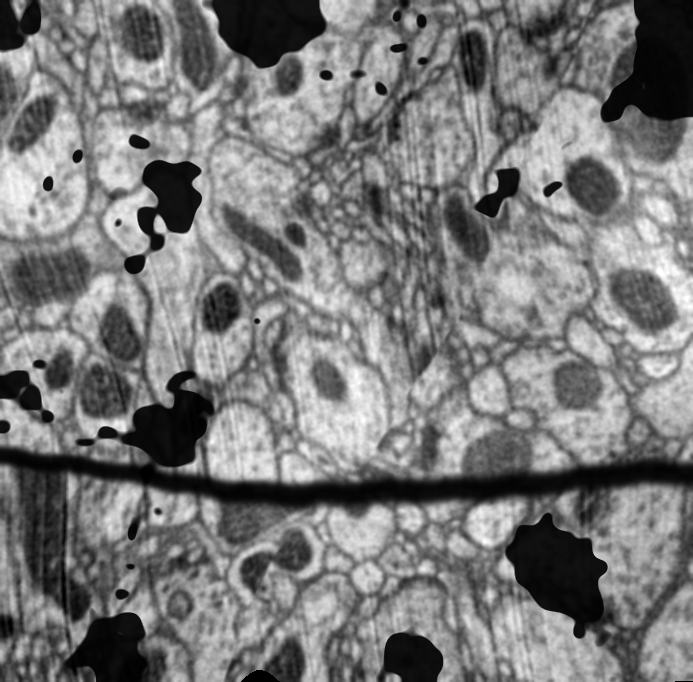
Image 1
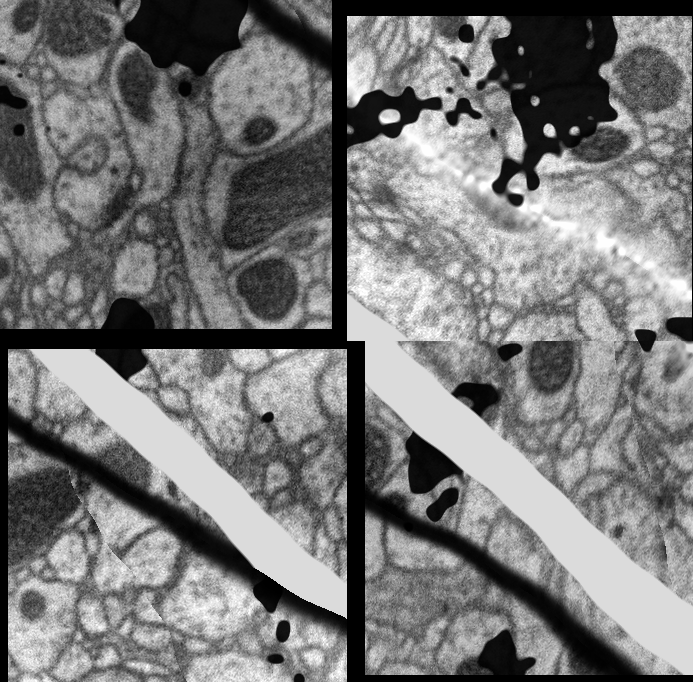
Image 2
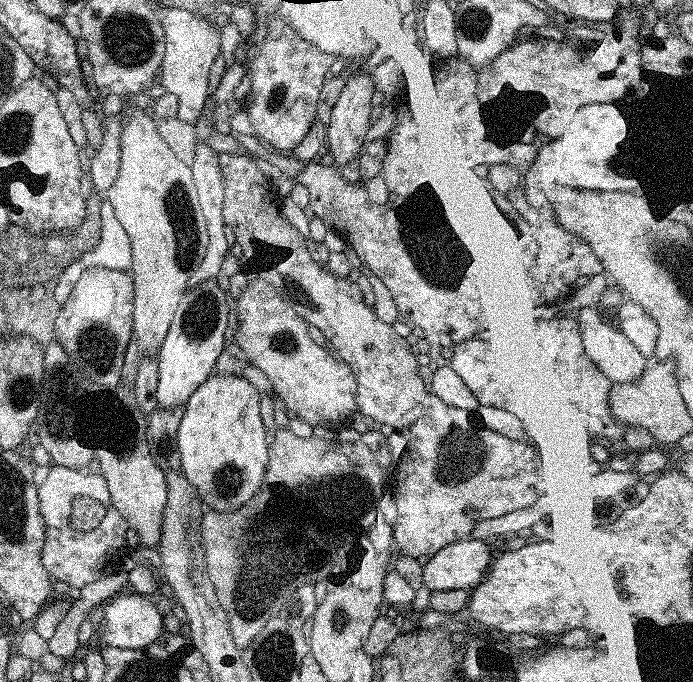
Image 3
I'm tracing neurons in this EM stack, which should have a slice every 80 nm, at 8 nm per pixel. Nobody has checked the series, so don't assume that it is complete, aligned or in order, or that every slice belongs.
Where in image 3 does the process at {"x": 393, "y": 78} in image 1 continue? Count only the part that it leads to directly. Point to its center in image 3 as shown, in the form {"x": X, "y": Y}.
{"x": 351, "y": 117}

